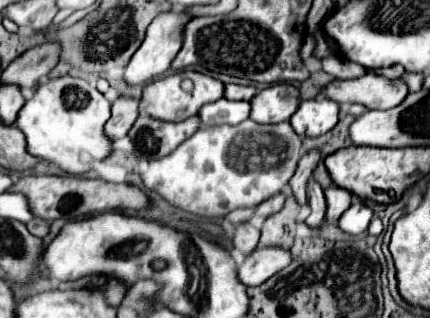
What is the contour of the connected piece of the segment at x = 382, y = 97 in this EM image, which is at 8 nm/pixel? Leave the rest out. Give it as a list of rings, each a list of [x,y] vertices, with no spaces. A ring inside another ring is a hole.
[[[363,74],[353,80],[333,80],[325,90],[325,98],[331,98],[339,104],[363,104],[369,110],[387,110],[397,106],[407,96],[405,78],[385,78],[377,74]]]

